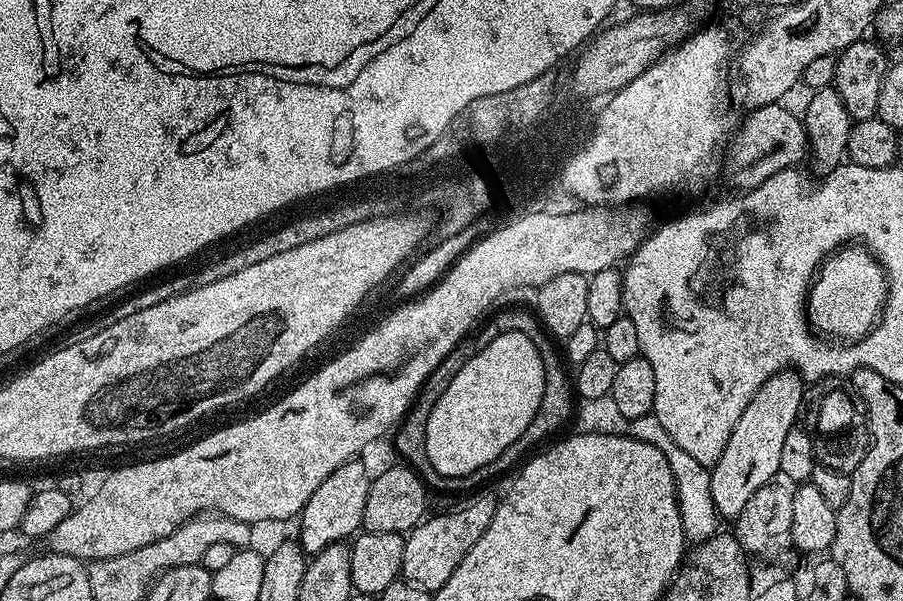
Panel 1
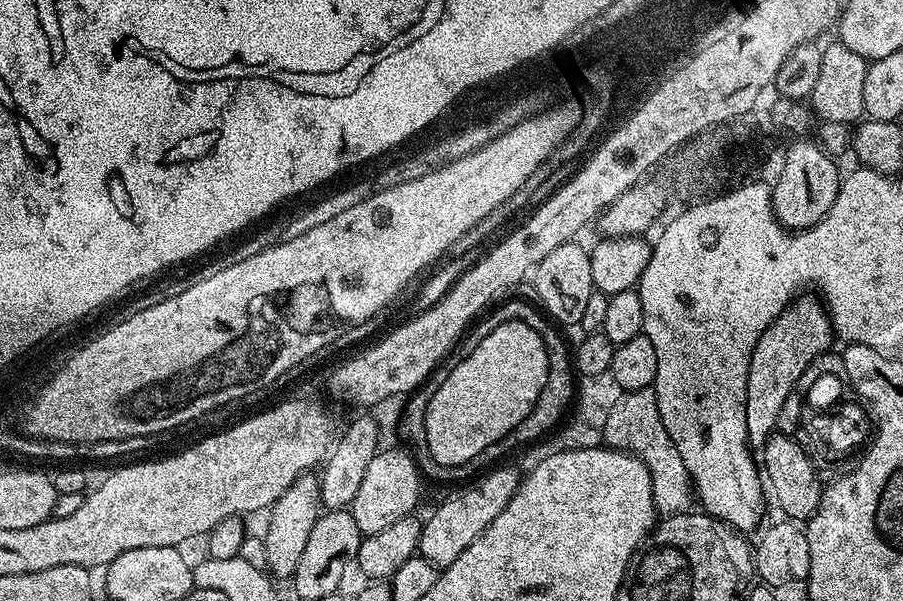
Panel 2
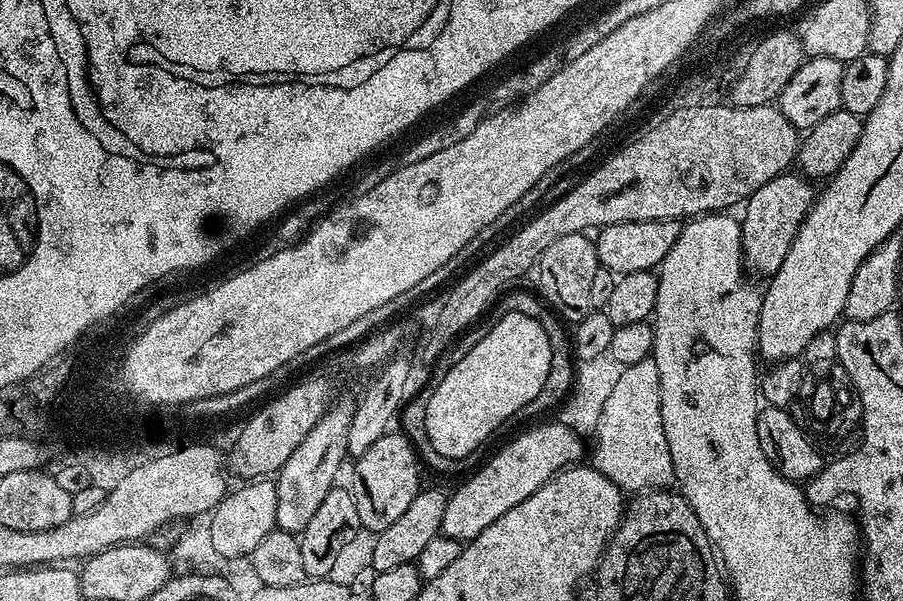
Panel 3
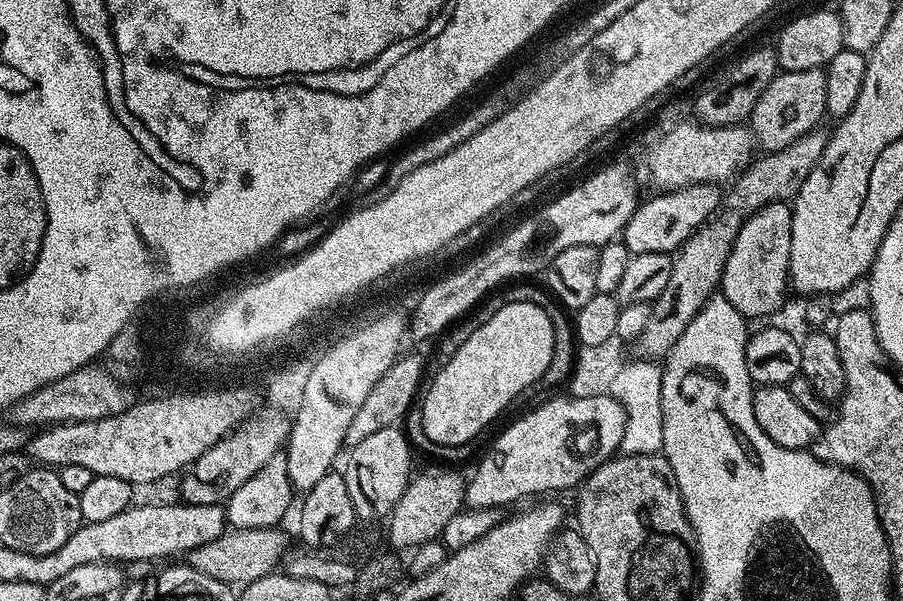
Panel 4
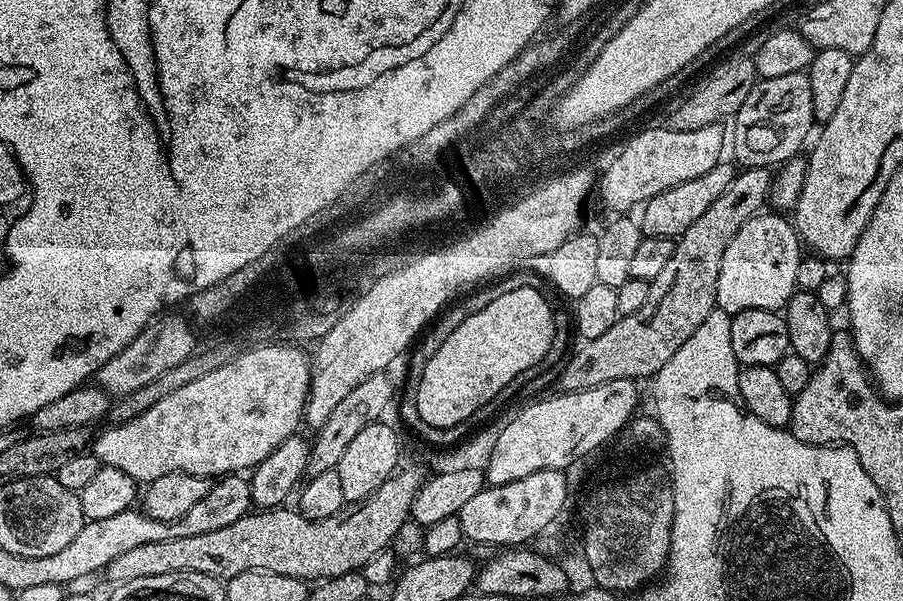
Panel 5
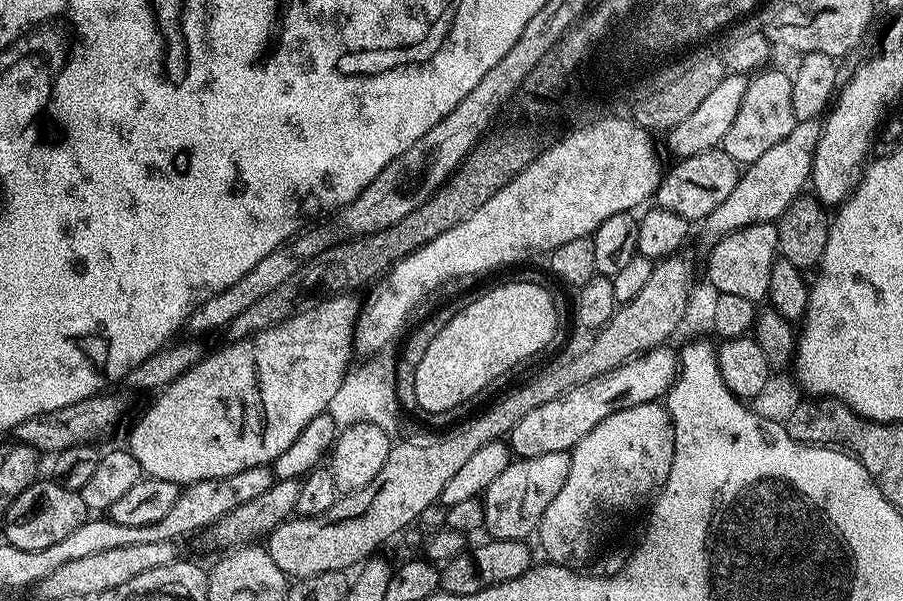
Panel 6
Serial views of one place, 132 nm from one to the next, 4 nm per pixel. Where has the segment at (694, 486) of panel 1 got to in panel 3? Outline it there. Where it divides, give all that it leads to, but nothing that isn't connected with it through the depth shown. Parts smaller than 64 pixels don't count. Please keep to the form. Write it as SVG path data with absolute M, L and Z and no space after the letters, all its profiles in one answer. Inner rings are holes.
M652 357L623 367L602 407L592 436L596 444L590 450L591 467L614 481L623 491L662 490L675 483L673 458L662 427L661 379L658 378L658 366Z

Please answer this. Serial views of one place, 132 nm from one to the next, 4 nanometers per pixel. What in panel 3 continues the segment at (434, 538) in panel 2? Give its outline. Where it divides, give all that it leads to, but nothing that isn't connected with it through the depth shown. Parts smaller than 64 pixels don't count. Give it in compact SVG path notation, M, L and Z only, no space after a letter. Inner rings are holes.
M559 422L540 424L521 436L516 436L505 448L500 448L469 480L464 480L446 502L446 514L442 514L443 535L461 542L473 540L490 522L498 522L510 506L518 506L534 490L538 490L550 477L562 468L575 465L580 455L585 455L585 442L579 435Z

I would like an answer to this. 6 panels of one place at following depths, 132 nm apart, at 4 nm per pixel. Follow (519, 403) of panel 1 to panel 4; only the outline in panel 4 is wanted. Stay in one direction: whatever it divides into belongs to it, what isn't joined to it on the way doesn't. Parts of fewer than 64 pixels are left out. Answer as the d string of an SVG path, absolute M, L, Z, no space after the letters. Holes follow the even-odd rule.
M534 302L499 305L494 318L478 326L474 334L458 346L454 358L438 370L434 382L427 385L424 401L419 405L426 438L451 448L459 444L471 445L472 439L487 424L494 423L515 396L547 377L553 354L554 326L542 306Z

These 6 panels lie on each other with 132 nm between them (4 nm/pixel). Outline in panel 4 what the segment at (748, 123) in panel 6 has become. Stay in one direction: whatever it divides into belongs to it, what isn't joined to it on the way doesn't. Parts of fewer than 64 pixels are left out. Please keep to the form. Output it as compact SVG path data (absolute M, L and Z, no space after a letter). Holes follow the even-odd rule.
M816 68L810 70L794 70L793 72L781 71L770 82L770 86L766 86L766 90L762 94L762 98L758 98L758 102L754 106L750 117L750 131L754 137L755 143L760 144L765 153L777 152L786 146L790 146L790 142L794 142L798 138L802 138L806 133L812 131L821 123L820 119L825 119L826 113L826 78L824 77L824 68Z

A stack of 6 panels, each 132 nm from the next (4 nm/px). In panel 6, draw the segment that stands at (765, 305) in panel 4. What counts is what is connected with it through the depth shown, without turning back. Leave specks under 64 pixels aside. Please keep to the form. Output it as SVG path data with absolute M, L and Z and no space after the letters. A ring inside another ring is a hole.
M775 223L751 224L733 232L725 232L708 256L708 280L719 294L735 294L757 302L768 299L770 274L780 250L780 229Z

